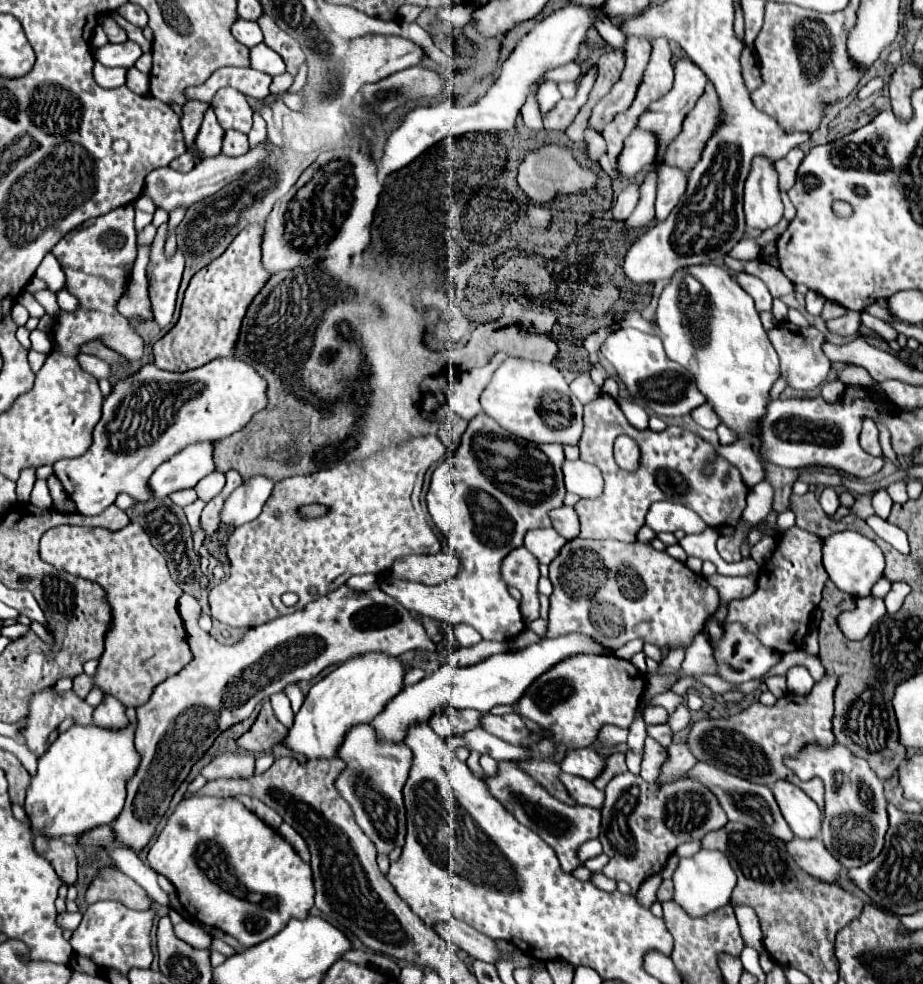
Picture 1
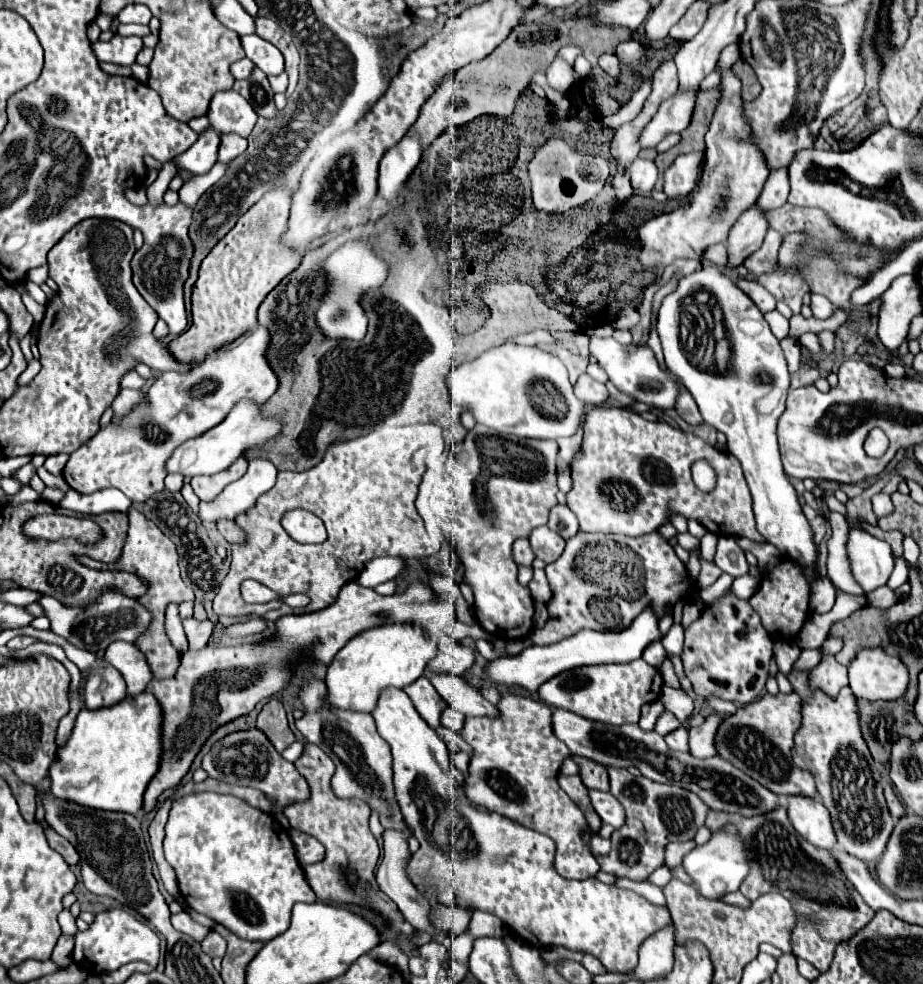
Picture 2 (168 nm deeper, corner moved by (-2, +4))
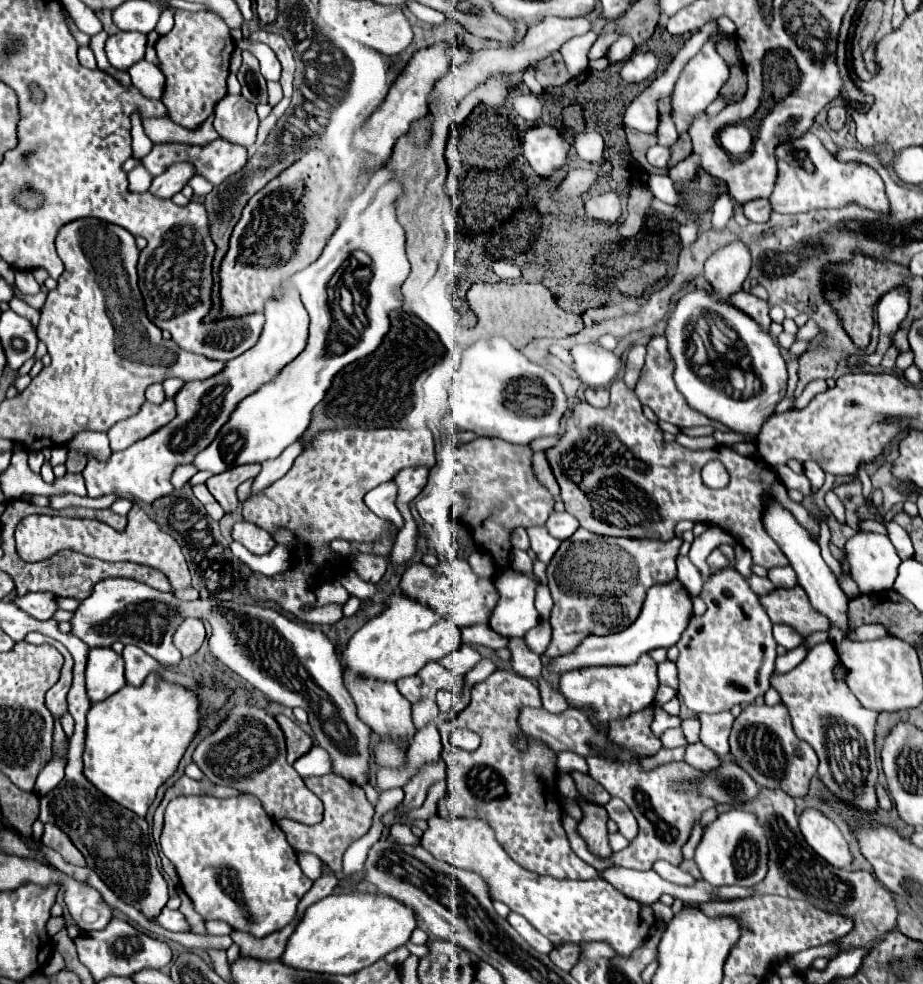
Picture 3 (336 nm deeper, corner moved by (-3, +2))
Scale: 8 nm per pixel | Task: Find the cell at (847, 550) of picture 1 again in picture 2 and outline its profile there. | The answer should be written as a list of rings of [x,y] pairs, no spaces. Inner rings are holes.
[[[861,528],[849,530],[847,556],[851,558],[851,572],[859,586],[863,586],[865,594],[883,586],[895,564],[891,546]]]

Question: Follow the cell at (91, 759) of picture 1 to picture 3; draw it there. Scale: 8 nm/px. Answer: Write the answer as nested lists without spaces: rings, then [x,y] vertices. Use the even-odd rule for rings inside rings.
[[[148,674],[144,684],[138,688],[126,684],[106,700],[92,704],[88,712],[84,776],[114,802],[130,808],[138,816],[146,816],[146,810],[156,798],[160,784],[164,784],[176,772],[180,758],[184,756],[188,744],[194,740],[198,732],[198,720],[200,700],[196,692],[188,690],[186,686],[166,682],[160,674]]]

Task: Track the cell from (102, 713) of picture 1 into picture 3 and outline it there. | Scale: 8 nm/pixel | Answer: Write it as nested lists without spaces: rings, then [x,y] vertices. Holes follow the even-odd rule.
[[[92,648],[86,666],[86,690],[90,700],[106,700],[124,684],[124,658],[112,648]]]

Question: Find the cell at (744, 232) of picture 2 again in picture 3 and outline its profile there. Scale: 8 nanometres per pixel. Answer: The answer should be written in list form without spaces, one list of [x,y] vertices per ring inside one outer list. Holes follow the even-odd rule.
[[[732,242],[716,250],[704,264],[704,278],[720,302],[728,302],[732,294],[742,290],[748,272],[750,252],[742,242]]]

